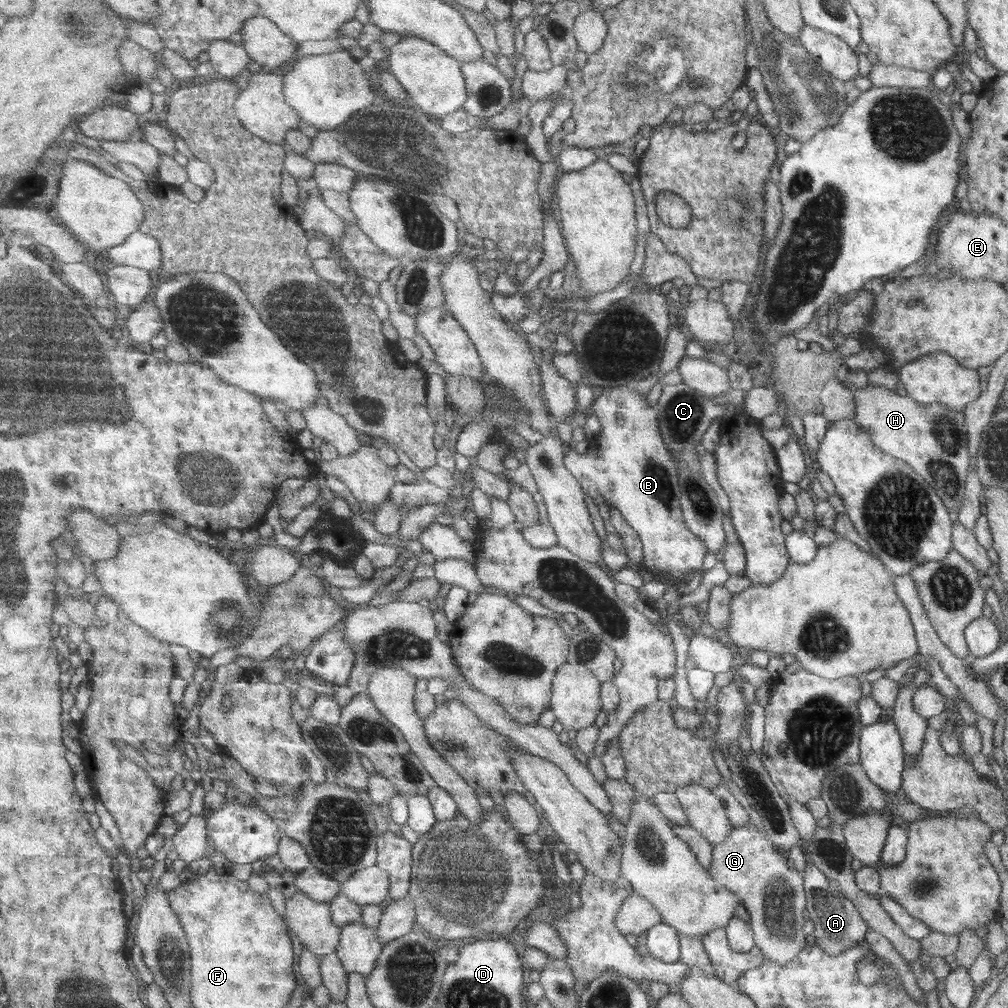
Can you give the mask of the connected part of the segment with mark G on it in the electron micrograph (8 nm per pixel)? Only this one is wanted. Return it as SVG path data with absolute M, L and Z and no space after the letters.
M736 825L731 828L722 844L713 845L708 874L740 899L749 914L754 946L771 963L783 966L806 945L801 915L804 909L802 873L788 867L787 858L777 852L763 830Z

